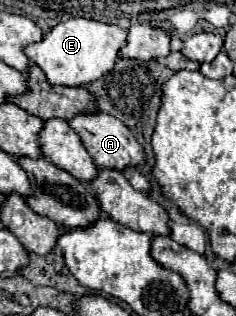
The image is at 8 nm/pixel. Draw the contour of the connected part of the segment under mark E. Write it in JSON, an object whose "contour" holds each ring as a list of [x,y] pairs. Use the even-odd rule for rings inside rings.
{"contour":[[[70,18],[66,22],[56,24],[50,32],[46,32],[40,42],[28,44],[24,48],[24,54],[42,68],[50,84],[86,86],[112,70],[112,64],[116,62],[124,42],[126,32],[118,26],[86,18]]]}

